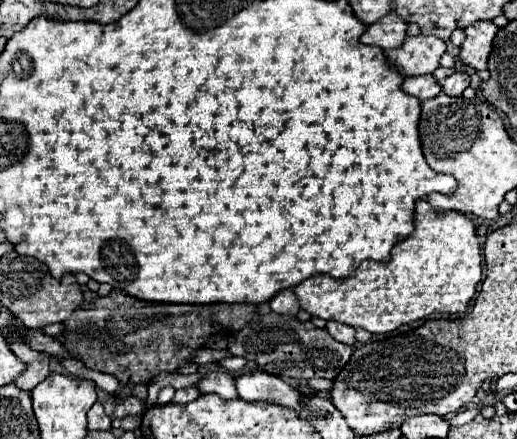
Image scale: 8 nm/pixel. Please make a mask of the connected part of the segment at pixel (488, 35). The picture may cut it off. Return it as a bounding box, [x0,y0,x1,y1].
[460,20,498,70]

